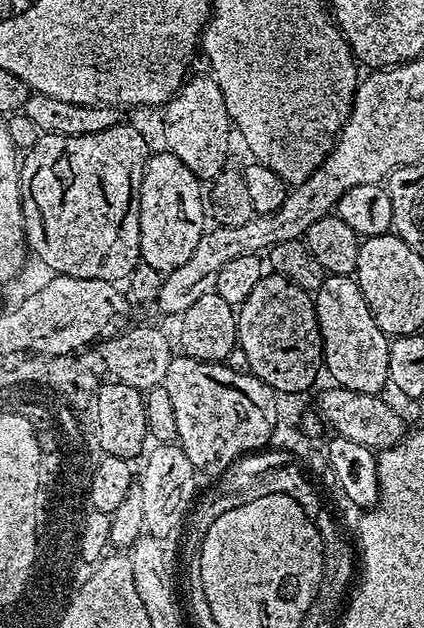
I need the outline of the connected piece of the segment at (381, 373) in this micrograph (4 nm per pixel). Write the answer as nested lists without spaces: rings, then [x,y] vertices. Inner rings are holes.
[[[329,275],[320,282],[321,290],[315,293],[315,301],[321,310],[318,324],[324,336],[333,344],[333,354],[327,357],[327,373],[338,386],[357,392],[380,394],[381,388],[390,384],[389,357],[391,341],[373,311],[361,286],[349,275]]]

